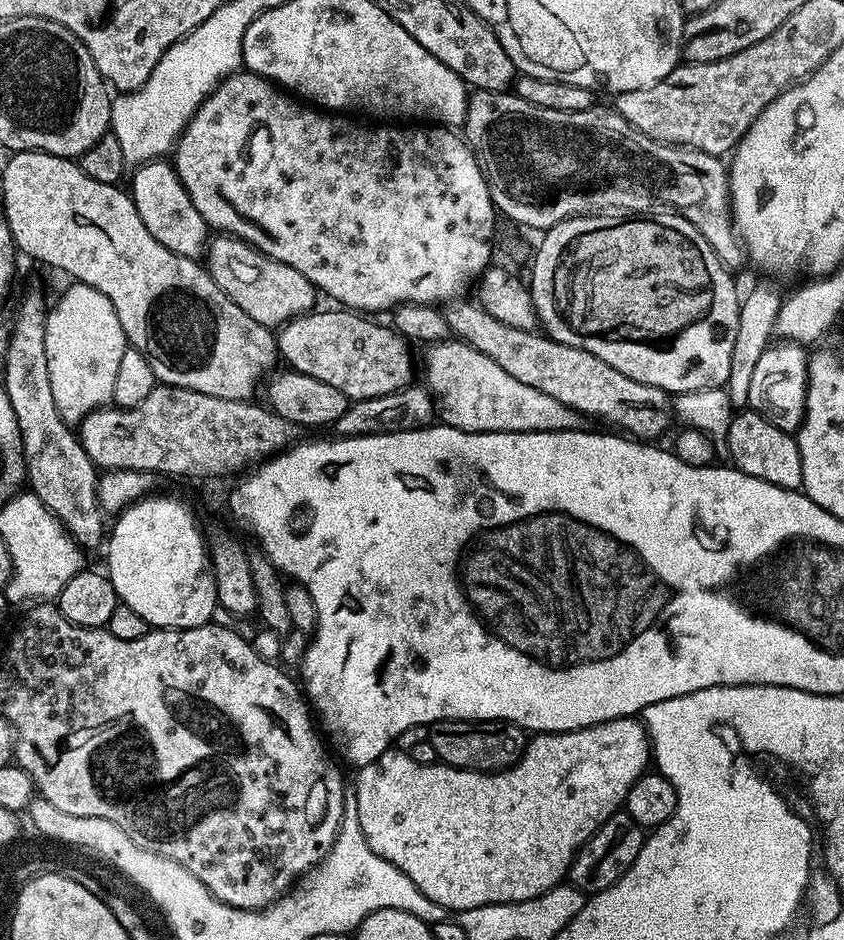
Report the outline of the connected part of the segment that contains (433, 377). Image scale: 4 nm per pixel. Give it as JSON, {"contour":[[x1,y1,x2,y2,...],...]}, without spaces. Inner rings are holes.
{"contour":[[439,340,437,344,427,345,423,351,423,383,434,397,439,419,450,428,463,432,575,432,589,427,589,417,566,406,566,402,560,402,558,398,550,398,550,394,542,394,542,390,534,390,534,386,526,386,526,382,518,382,518,378,506,374,494,358,486,358,486,354,474,350,474,346,465,340]]}

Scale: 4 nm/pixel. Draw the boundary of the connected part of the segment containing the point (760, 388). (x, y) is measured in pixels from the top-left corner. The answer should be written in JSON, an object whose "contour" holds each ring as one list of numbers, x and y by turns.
{"contour":[[791,342,773,343,758,358,758,366,754,366,754,374,750,378,750,394,748,408,762,414,778,430,797,433,804,421,806,406,806,390,808,389,808,357,809,353,801,345]]}

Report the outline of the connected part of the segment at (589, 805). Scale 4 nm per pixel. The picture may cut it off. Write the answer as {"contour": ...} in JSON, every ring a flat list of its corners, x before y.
{"contour":[[620,716,616,720,608,720,604,724,592,724,588,728,576,728,572,732,541,732,533,735,528,741,528,747,520,756,517,764,503,768,501,772,471,772,468,768,451,768,448,764,437,762,430,766,422,766,414,762,407,752,389,750,383,752,374,762,363,765,354,779,358,794,358,822,362,822,362,834,366,834,366,842,370,842,370,850,386,862,398,866,430,898,430,902,438,902,438,906,447,908,458,914,467,908,477,908,487,904,513,904,529,900,535,896,549,892,557,887,560,880,569,875,572,860,584,843,605,824,615,812,625,807,628,792,638,782,641,776,649,771,650,761,654,756,654,745,648,738,647,727,639,724,639,719,631,716]]}

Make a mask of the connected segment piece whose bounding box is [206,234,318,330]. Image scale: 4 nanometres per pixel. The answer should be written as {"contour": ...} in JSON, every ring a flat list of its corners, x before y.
{"contour":[[213,235,209,239,206,249,206,267,217,286,238,306,242,306,242,310,246,310,246,314,250,314,250,318,254,318,254,322,267,328,279,329,296,316,305,316,307,312,311,312,317,307,318,289,312,285,310,278,306,278,306,274,294,270,294,266,286,266,286,262,278,262,274,258,264,256,261,252,251,248,245,240,239,240,237,236]]}

